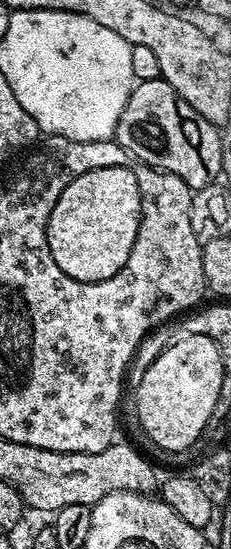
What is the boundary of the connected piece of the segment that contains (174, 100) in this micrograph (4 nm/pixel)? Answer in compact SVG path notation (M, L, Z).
M167 80L138 81L129 94L129 102L125 102L125 110L121 110L113 138L126 149L132 161L177 174L177 178L192 190L204 188L211 184L207 180L207 168L203 168L203 164L195 164L195 160L199 160L199 148L195 148L195 140L187 140L187 136L179 132L179 112L183 112L183 120L195 120L197 114L197 110L181 99Z

